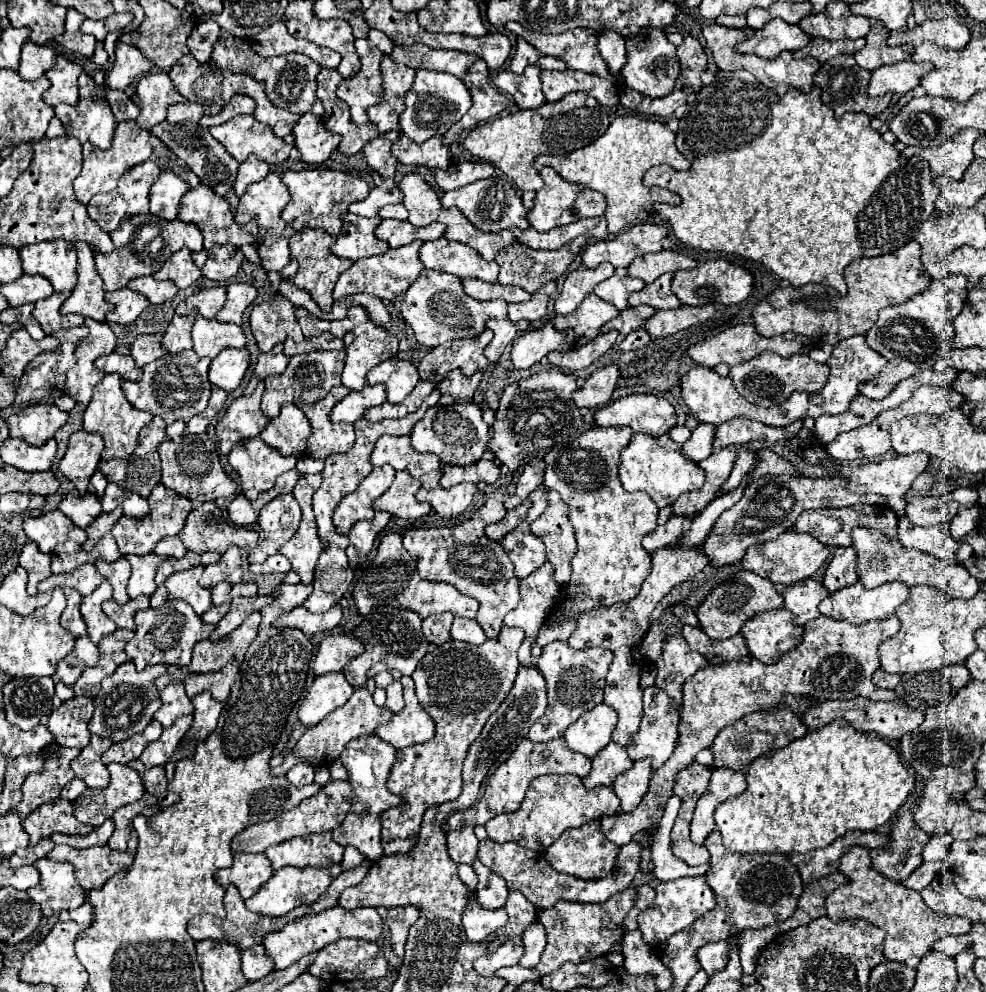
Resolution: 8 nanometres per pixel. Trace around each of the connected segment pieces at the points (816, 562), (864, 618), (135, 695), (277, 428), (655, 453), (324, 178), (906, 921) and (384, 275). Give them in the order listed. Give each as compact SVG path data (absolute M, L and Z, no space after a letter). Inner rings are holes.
M788 530L780 534L776 540L752 546L746 550L742 558L742 568L748 572L754 572L762 578L768 578L772 584L786 588L788 584L800 582L804 578L810 578L816 570L820 570L830 556L830 548L814 540L810 534L798 534L794 530Z
M860 582L830 594L820 604L824 616L846 620L850 624L864 624L870 620L890 618L894 610L908 600L908 586L902 582L888 582L866 590Z
M126 662L120 668L116 668L116 672L102 682L100 692L94 698L94 716L88 724L90 734L110 738L112 742L124 742L130 736L140 734L152 722L154 712L160 708L160 696L154 686L154 680L164 672L164 664L148 666L142 672L136 672L132 662Z
M286 404L280 416L272 418L270 424L260 432L260 438L276 448L282 456L302 456L306 448L306 440L310 436L310 424L304 412L296 404Z
M634 434L630 444L620 454L620 480L624 488L628 488L628 492L644 490L650 494L650 498L656 502L658 508L664 508L670 506L680 494L702 488L704 470L698 466L698 462L688 460L682 454L682 446L670 440L668 436L652 438L652 436Z
M310 168L300 172L286 172L282 182L288 186L292 202L282 210L282 220L290 224L294 230L302 228L324 228L332 236L340 234L342 220L348 214L348 206L352 202L364 200L370 192L370 186L360 178L346 172L330 170L330 168Z
M854 846L850 848L840 862L840 872L848 876L848 884L836 888L828 898L826 898L826 910L828 918L834 922L844 922L844 920L866 920L886 932L886 938L882 942L884 956L888 960L904 962L910 956L922 958L928 950L932 950L934 942L944 938L944 936L960 936L970 930L970 920L964 916L944 916L938 912L932 912L926 908L922 896L914 890L904 888L902 884L896 884L884 876L880 876L876 870L870 866L870 854L866 848Z
M414 240L408 246L402 246L402 248L396 248L396 250L388 250L382 256L372 256L372 258L364 258L364 260L354 262L338 278L336 288L334 288L334 300L364 292L364 284L366 284L366 288L370 288L370 292L374 296L380 296L382 300L394 300L394 298L402 296L410 288L412 280L416 280L416 276L424 270L424 266L420 264L420 258L418 258L420 246L422 246L422 240Z

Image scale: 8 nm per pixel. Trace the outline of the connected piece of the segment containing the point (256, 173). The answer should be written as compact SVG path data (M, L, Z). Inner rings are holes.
M250 156L246 162L242 162L238 168L236 182L234 182L236 196L242 196L250 184L262 180L268 172L270 172L268 164L264 164L262 160L256 160L256 156Z

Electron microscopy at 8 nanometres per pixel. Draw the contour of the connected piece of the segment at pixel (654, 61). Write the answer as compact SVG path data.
M646 28L636 36L626 38L626 58L628 62L622 68L624 84L644 96L666 96L672 92L672 84L680 72L680 62L676 60L676 46L666 40L664 30Z

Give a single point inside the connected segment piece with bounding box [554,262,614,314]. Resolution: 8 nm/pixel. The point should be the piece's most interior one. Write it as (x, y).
(578, 284)

